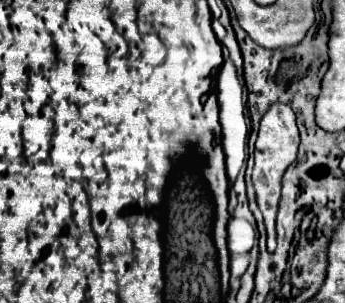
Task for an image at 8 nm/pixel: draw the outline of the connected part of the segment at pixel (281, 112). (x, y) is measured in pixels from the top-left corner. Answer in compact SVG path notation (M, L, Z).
M276 103L268 109L268 113L260 121L260 133L256 139L256 151L254 151L254 171L252 171L252 183L256 189L256 203L260 211L264 213L264 225L267 232L267 249L272 253L276 249L276 211L280 201L280 181L284 177L284 171L288 165L292 165L292 159L296 159L296 149L300 145L300 133L296 127L296 115L292 109L284 103Z

